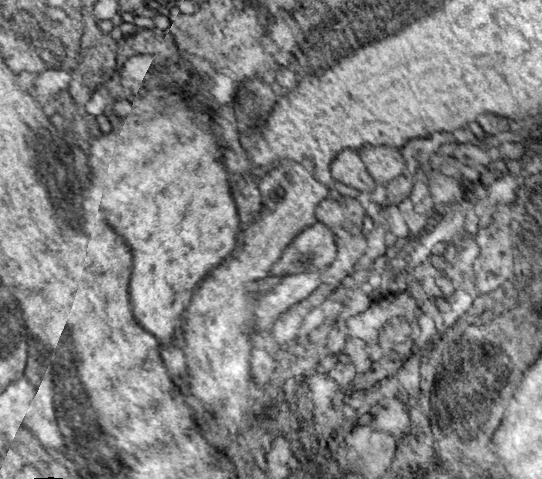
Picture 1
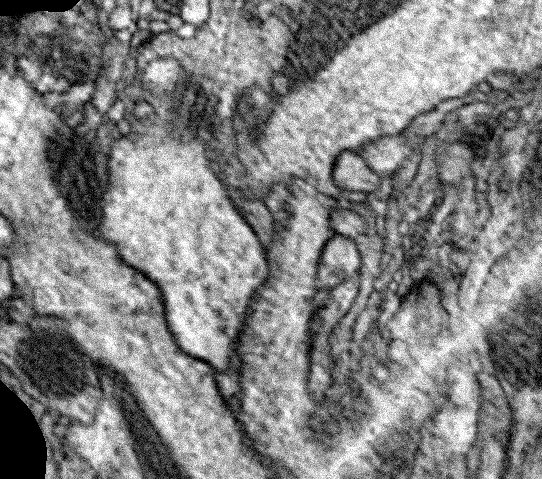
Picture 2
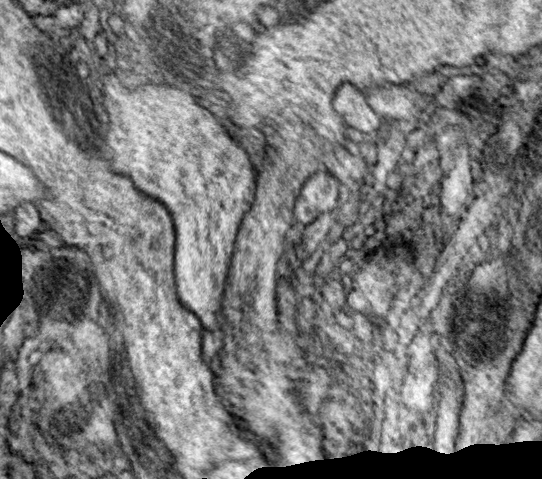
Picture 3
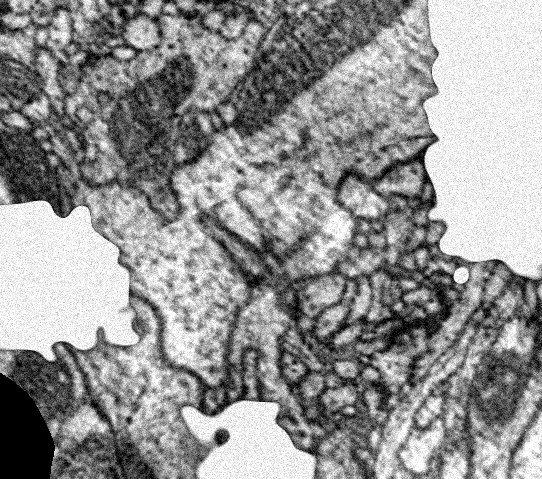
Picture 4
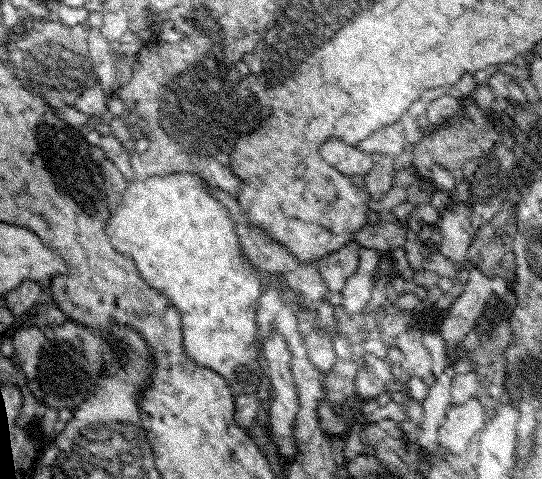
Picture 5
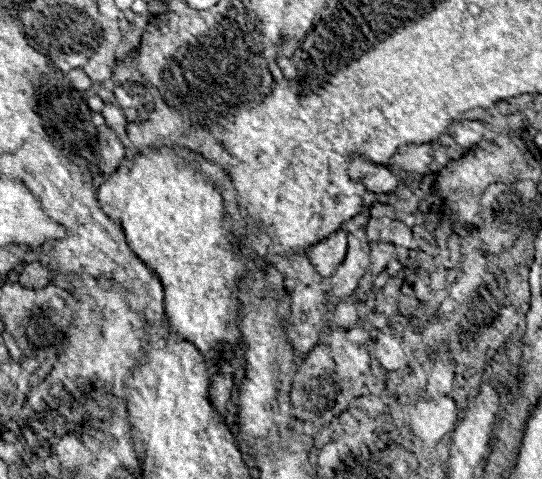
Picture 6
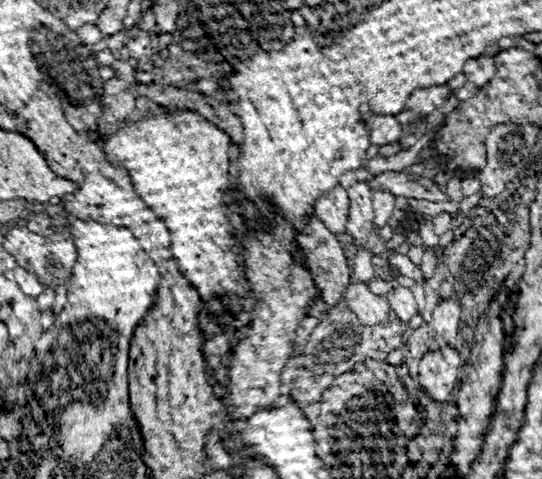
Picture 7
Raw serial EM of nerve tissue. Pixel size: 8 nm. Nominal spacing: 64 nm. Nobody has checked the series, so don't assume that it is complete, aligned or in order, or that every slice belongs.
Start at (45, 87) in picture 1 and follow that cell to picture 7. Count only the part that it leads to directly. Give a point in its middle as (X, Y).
(110, 23)

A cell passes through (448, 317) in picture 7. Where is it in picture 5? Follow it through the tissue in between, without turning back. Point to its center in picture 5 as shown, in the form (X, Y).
(465, 386)

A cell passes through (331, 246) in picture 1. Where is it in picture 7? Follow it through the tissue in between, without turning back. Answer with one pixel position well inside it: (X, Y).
(332, 211)

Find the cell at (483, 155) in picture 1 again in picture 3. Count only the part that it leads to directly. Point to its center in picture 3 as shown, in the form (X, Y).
(465, 88)

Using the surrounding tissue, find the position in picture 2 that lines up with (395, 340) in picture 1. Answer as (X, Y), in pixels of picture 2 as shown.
(431, 334)

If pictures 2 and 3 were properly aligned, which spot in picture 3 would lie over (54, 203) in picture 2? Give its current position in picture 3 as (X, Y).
(64, 149)

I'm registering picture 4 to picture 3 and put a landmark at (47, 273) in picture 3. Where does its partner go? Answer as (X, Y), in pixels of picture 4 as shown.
(24, 370)

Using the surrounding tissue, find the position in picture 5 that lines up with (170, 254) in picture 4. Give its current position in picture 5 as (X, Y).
(190, 246)

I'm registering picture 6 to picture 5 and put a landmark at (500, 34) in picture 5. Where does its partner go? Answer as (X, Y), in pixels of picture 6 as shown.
(536, 64)

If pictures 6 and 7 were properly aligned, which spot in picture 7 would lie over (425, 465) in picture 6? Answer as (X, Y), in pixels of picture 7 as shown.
(429, 427)

